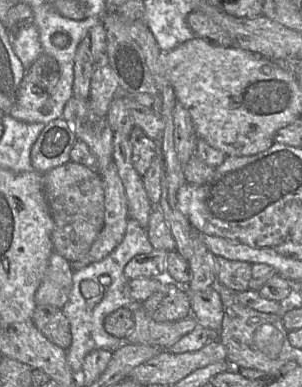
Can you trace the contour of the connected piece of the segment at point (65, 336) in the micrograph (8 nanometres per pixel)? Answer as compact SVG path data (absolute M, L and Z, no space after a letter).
M36 305L32 321L52 343L67 350L72 343L70 322L63 312L51 305Z

